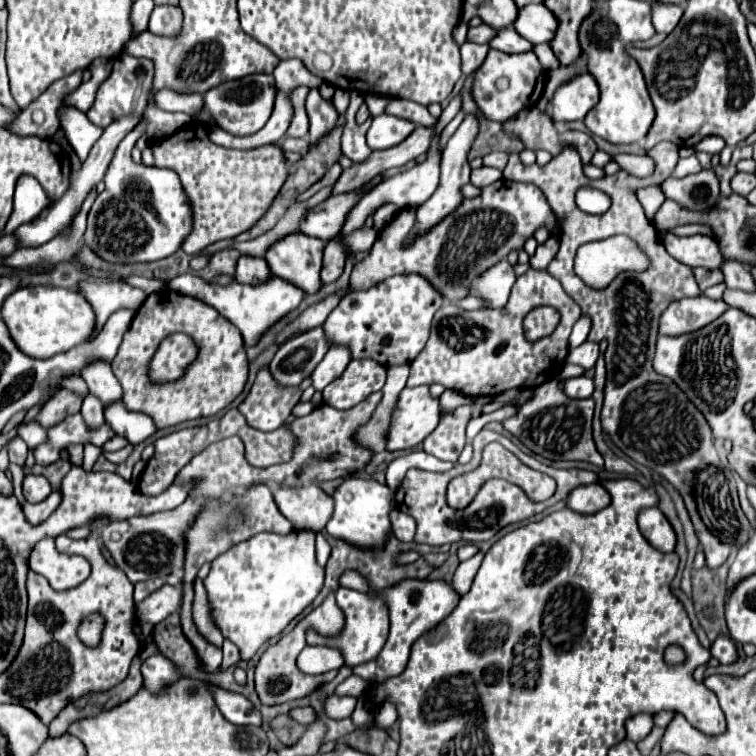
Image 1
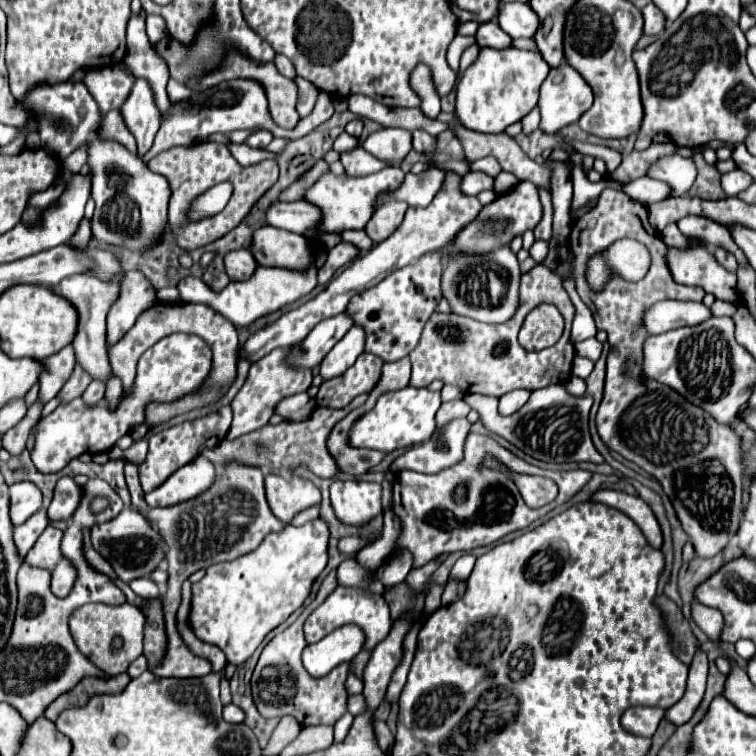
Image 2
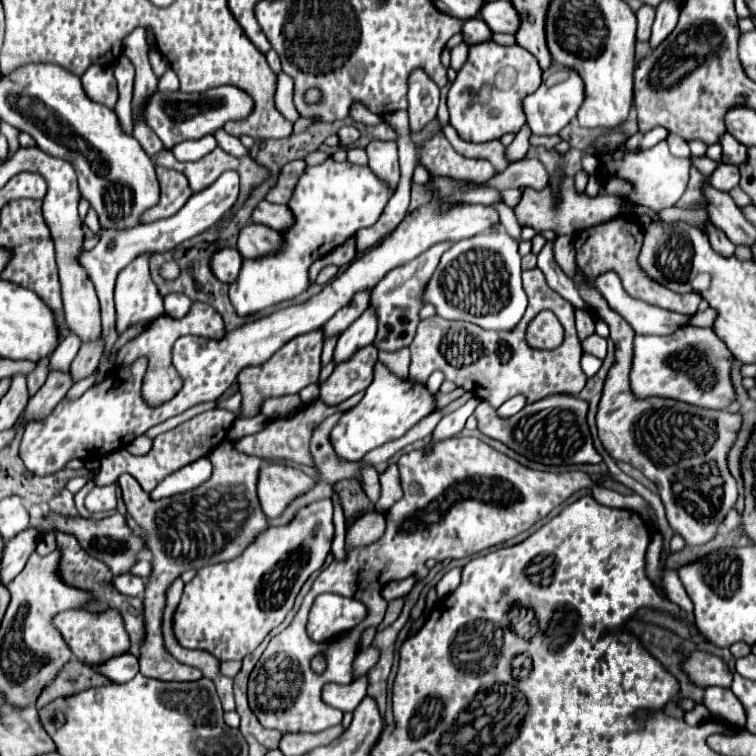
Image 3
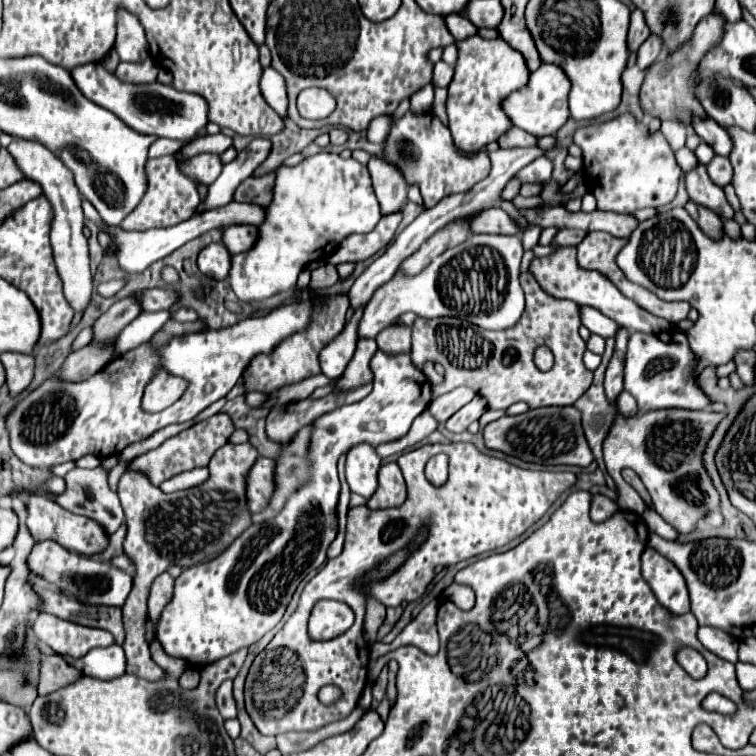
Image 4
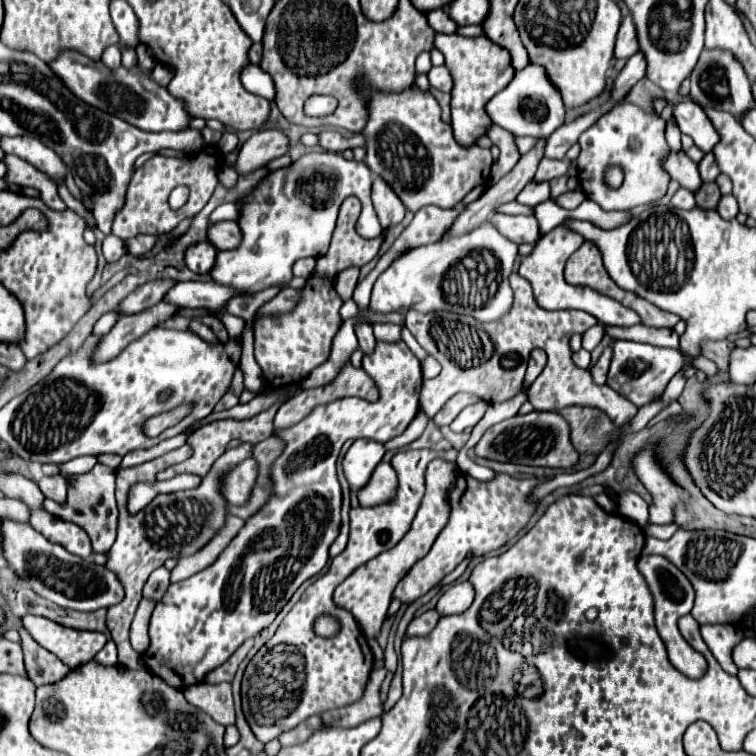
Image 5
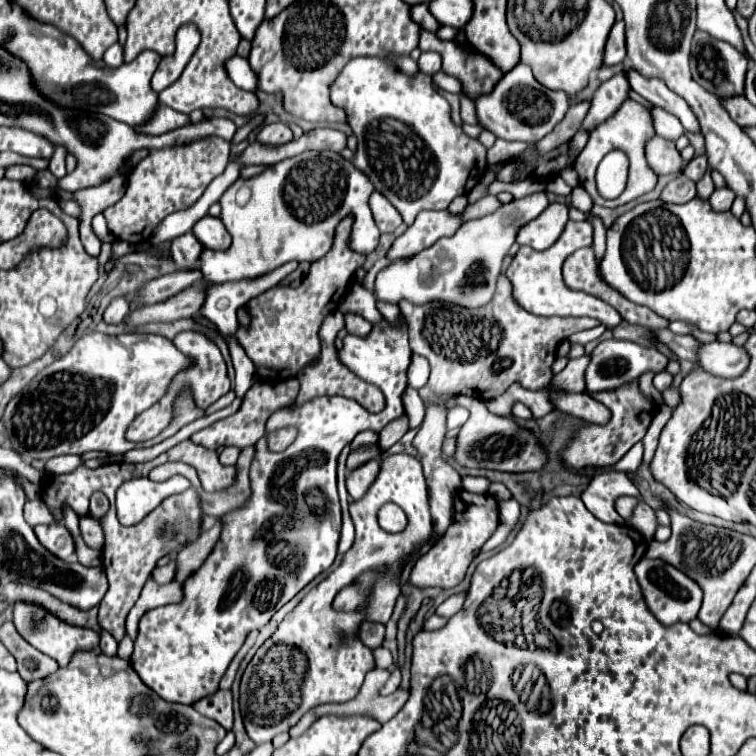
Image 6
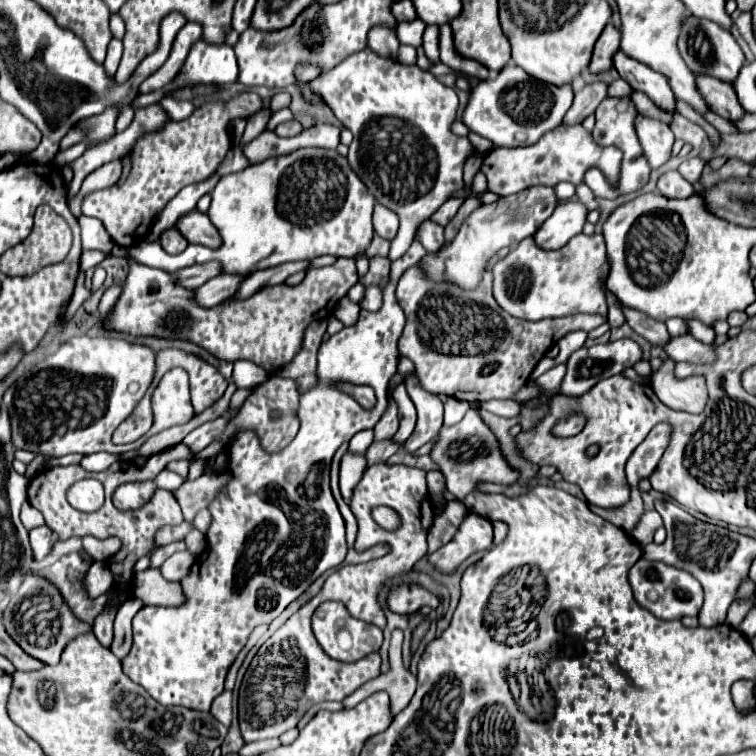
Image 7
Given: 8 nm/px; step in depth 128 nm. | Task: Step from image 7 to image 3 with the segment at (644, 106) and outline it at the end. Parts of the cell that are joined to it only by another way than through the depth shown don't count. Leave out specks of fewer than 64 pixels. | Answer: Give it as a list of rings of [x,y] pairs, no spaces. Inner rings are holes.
[[[702,156],[702,158],[692,158],[692,166],[694,166],[698,172],[702,172],[704,176],[710,176],[710,174],[714,172],[714,168],[718,166],[718,162]]]

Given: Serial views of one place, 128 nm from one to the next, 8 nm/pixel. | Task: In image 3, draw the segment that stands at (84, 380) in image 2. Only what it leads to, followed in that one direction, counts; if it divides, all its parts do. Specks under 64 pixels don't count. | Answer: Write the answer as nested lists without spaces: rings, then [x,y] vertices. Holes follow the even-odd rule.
[[[100,336],[100,340],[94,340],[94,342],[84,342],[80,346],[80,352],[78,356],[74,358],[70,370],[72,370],[72,378],[74,380],[80,380],[80,378],[86,378],[90,376],[98,364],[100,364],[100,358],[102,358],[102,352],[104,352],[104,338]]]

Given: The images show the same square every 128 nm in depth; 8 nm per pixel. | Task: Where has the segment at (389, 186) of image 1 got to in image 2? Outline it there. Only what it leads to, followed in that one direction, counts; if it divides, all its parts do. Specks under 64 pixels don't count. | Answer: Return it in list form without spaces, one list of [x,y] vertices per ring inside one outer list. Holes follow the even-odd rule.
[[[414,130],[412,132],[412,142],[414,142],[414,150],[434,150],[434,146],[436,146],[436,138],[434,136],[430,136],[428,132],[424,132],[424,130]],[[432,168],[422,174],[406,174],[402,186],[396,192],[386,194],[384,202],[404,200],[410,206],[426,206],[442,190],[444,177],[444,172],[438,168]]]

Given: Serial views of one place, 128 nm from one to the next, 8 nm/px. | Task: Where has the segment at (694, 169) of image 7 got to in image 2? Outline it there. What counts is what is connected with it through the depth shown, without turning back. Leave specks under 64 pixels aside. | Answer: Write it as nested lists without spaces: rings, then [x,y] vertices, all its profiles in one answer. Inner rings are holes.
[[[738,168],[732,170],[732,172],[722,174],[722,180],[720,180],[722,190],[726,192],[726,196],[736,196],[738,192],[746,190],[752,182],[754,182],[752,176],[748,176],[746,172],[742,172],[742,170],[738,170]]]

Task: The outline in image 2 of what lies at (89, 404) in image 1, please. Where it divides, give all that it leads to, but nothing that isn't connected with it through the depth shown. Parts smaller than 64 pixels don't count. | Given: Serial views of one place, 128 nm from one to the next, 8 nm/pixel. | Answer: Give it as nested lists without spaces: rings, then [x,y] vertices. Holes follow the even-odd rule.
[[[92,380],[90,386],[84,390],[82,398],[84,398],[88,404],[96,404],[96,402],[100,402],[100,400],[104,398],[104,388],[106,388],[106,384],[102,384],[100,380]]]

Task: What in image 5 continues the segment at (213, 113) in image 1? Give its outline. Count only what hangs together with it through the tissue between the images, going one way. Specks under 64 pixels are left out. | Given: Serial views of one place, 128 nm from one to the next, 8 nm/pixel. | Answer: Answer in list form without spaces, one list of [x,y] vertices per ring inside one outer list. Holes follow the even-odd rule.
[[[138,44],[136,56],[138,56],[138,64],[134,68],[120,66],[116,70],[110,70],[102,62],[94,62],[76,50],[64,50],[48,66],[52,68],[52,72],[56,72],[60,76],[62,84],[74,96],[78,96],[80,100],[88,102],[94,108],[112,112],[112,116],[120,116],[122,120],[130,122],[132,126],[136,126],[140,130],[162,132],[162,130],[188,128],[188,122],[192,116],[184,110],[182,100],[176,100],[174,96],[170,96],[170,92],[166,88],[158,86],[150,76],[150,70],[156,66],[154,52],[148,46]]]

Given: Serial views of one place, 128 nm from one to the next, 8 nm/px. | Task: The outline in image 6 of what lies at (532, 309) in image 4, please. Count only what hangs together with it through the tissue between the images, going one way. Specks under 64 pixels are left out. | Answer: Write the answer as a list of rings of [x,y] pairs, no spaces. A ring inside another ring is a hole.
[[[500,274],[500,280],[496,282],[496,296],[484,308],[460,308],[456,304],[444,304],[444,302],[410,304],[408,300],[402,300],[398,306],[408,322],[412,354],[420,354],[430,362],[430,380],[418,394],[432,402],[440,392],[492,400],[502,392],[506,392],[508,386],[512,386],[514,382],[518,382],[522,388],[528,388],[528,390],[540,390],[548,386],[552,378],[550,366],[554,362],[558,344],[570,338],[570,334],[574,332],[594,328],[600,324],[592,318],[540,318],[540,316],[528,314],[512,300],[510,282],[504,274]],[[586,392],[580,394],[556,394],[554,396],[554,404],[558,410],[572,414],[576,418],[582,418],[586,422],[592,424],[604,424],[606,420],[610,420],[610,412],[606,406],[602,406],[600,402],[592,400]]]

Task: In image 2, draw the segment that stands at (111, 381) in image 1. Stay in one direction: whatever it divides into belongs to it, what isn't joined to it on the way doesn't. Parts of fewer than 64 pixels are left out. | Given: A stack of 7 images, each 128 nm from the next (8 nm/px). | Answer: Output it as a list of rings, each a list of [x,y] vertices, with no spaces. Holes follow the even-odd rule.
[[[68,276],[68,278],[60,280],[60,284],[56,286],[58,294],[62,298],[66,298],[68,302],[72,302],[72,306],[78,312],[78,328],[76,328],[76,336],[72,340],[72,346],[76,350],[76,362],[82,364],[82,368],[92,378],[98,378],[104,382],[112,376],[110,362],[108,362],[108,350],[106,350],[106,338],[104,338],[106,314],[108,314],[110,306],[114,304],[116,296],[119,295],[119,289],[120,281],[100,282],[90,276]]]

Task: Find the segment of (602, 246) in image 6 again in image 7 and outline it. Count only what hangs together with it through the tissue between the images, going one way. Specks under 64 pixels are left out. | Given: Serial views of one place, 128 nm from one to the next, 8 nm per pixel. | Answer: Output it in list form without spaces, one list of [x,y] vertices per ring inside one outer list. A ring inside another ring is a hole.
[[[606,292],[606,296],[608,296],[608,324],[610,324],[610,328],[620,328],[624,324],[622,310],[618,308],[620,304],[610,292]]]

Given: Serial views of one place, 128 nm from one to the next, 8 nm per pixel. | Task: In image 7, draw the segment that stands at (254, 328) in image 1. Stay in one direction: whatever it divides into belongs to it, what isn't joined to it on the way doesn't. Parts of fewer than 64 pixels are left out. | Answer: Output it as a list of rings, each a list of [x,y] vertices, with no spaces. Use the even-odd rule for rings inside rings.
[[[300,148],[284,156],[268,158],[260,164],[250,164],[242,172],[226,174],[220,178],[220,182],[212,190],[212,204],[206,212],[222,238],[222,244],[218,250],[192,244],[182,254],[166,258],[166,252],[160,248],[158,242],[154,244],[138,242],[132,248],[128,248],[128,252],[138,262],[152,268],[166,270],[170,274],[178,272],[180,268],[202,264],[208,260],[220,260],[224,272],[230,272],[230,274],[252,274],[256,270],[272,268],[284,262],[314,260],[324,254],[352,258],[364,252],[372,242],[374,204],[376,204],[376,198],[358,180],[358,176],[352,172],[344,156],[340,156],[336,150],[326,150],[326,148]]]

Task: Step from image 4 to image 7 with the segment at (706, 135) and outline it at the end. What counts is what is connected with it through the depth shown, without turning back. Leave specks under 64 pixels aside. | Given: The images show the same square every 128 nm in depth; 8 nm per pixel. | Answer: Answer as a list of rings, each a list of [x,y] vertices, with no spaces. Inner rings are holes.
[[[618,50],[614,54],[614,68],[618,70],[620,78],[624,78],[632,86],[632,90],[640,90],[656,106],[660,106],[668,112],[676,112],[674,92],[668,88],[668,80],[662,74],[658,74],[652,68],[640,64],[638,60],[632,60],[622,50]]]

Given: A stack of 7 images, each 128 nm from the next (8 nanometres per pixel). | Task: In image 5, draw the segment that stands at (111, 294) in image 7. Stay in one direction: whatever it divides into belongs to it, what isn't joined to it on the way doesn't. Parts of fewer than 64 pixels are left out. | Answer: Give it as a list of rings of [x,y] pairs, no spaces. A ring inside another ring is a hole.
[[[112,310],[112,312],[104,314],[104,316],[96,322],[96,326],[94,326],[94,334],[96,334],[96,336],[106,336],[106,332],[112,330],[114,322],[116,322],[120,316],[122,316],[120,310]]]

